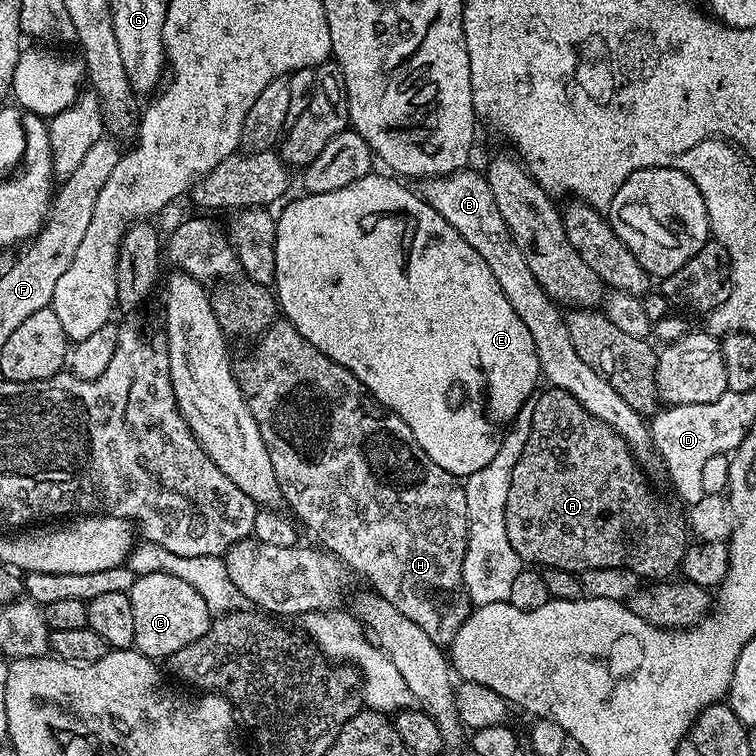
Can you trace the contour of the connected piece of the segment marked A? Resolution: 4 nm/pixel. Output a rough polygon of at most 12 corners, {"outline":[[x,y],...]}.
{"outline":[[566,390],[510,478],[525,565],[675,577],[685,521]]}

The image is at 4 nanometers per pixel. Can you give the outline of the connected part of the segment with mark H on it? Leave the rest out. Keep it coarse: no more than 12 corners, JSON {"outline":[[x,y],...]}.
{"outline":[[287,320],[235,361],[283,503],[451,645],[464,484]]}

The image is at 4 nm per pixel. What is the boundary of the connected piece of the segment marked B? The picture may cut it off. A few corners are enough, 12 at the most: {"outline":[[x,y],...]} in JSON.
{"outline":[[487,175],[425,179],[424,201],[482,254],[538,354],[574,351]]}

